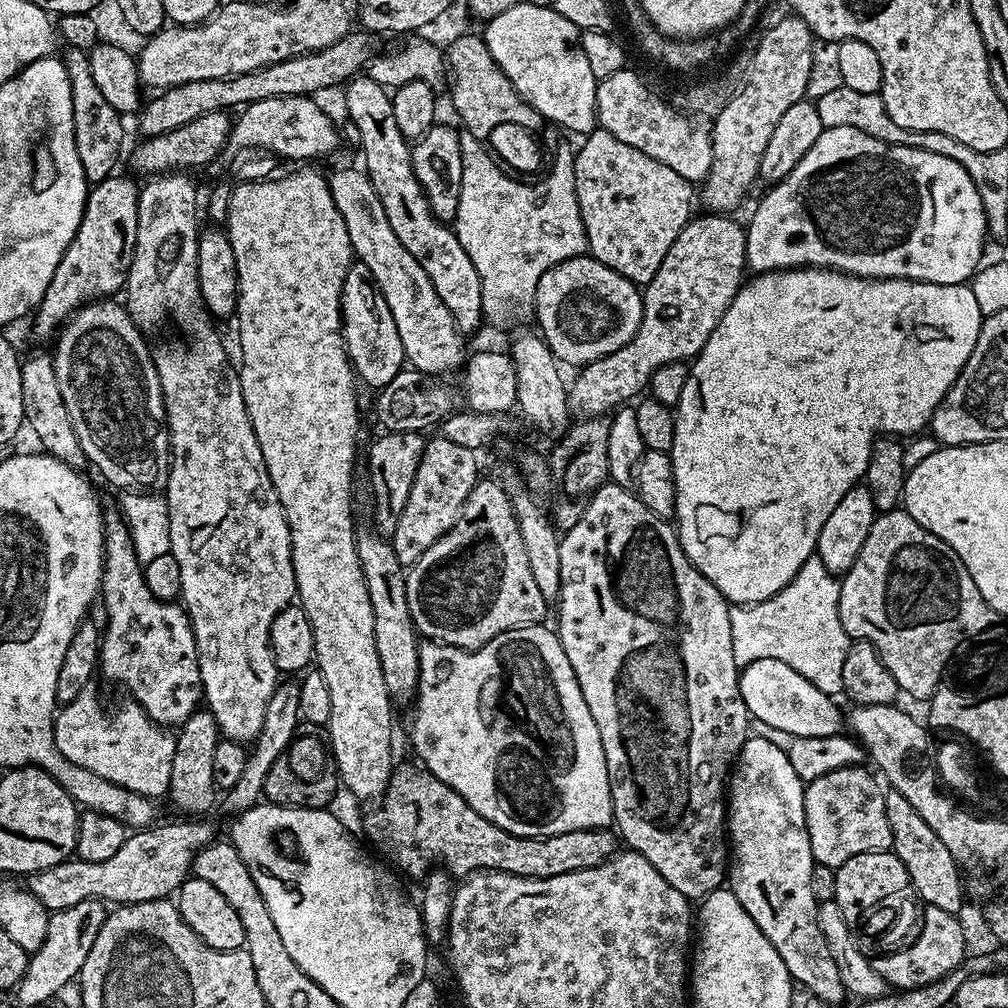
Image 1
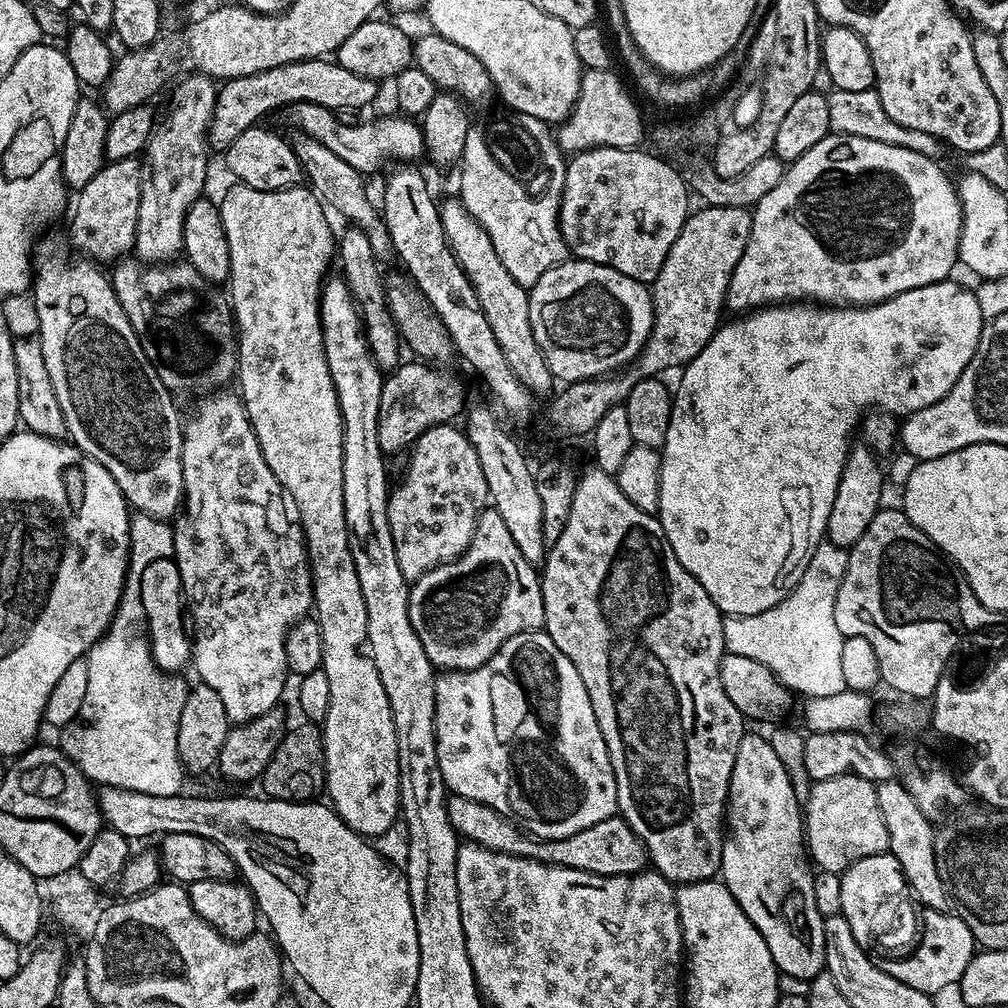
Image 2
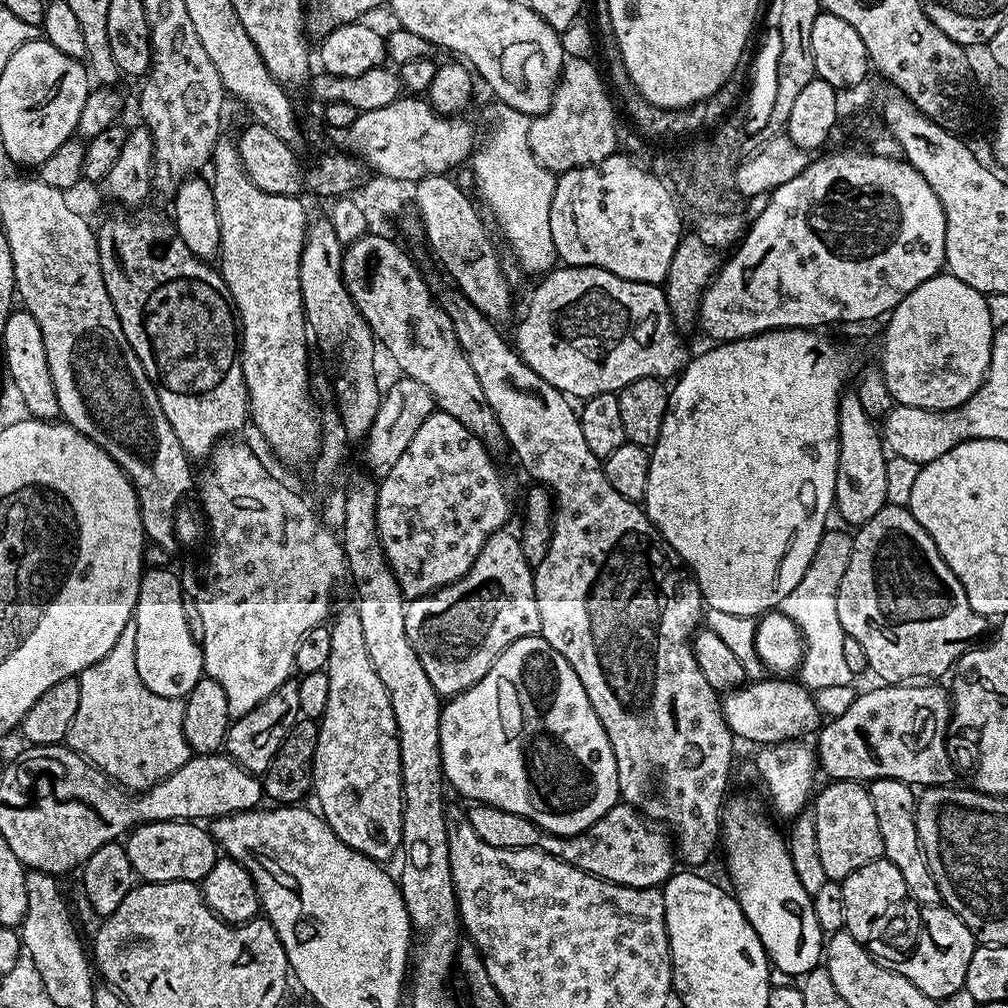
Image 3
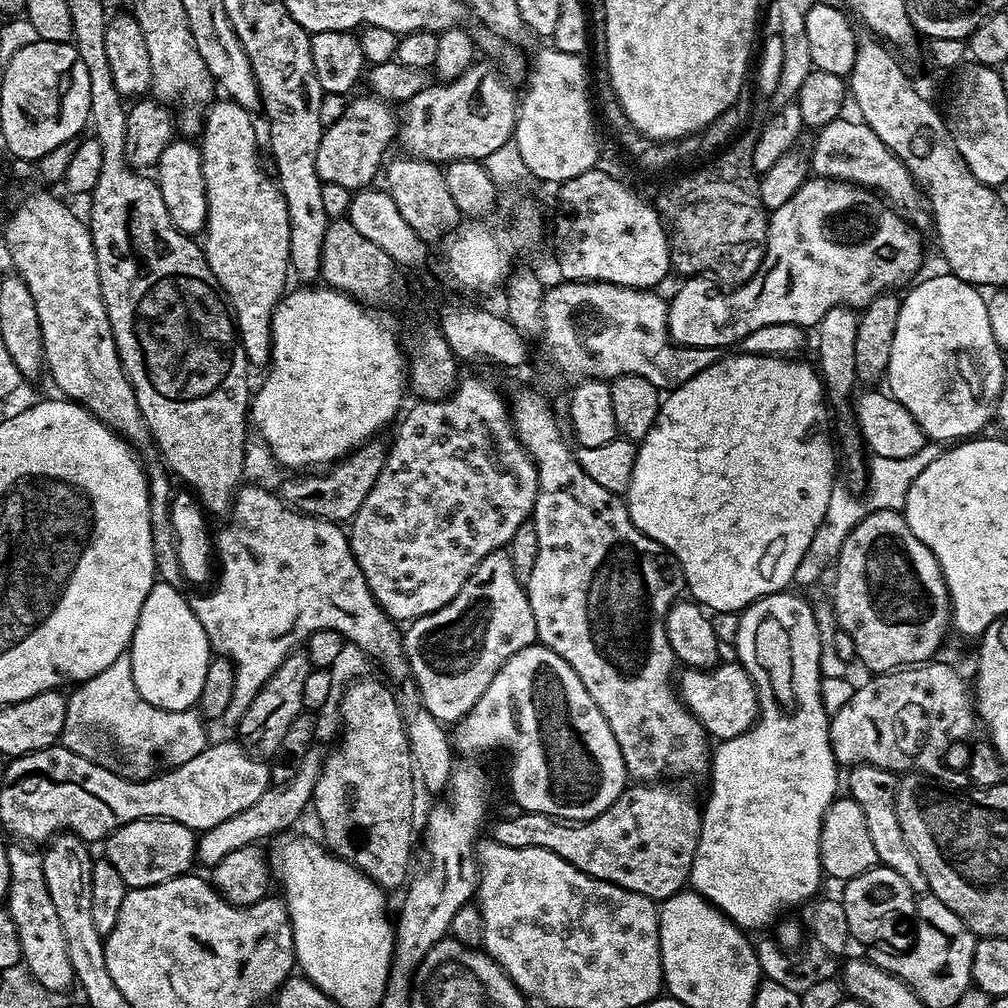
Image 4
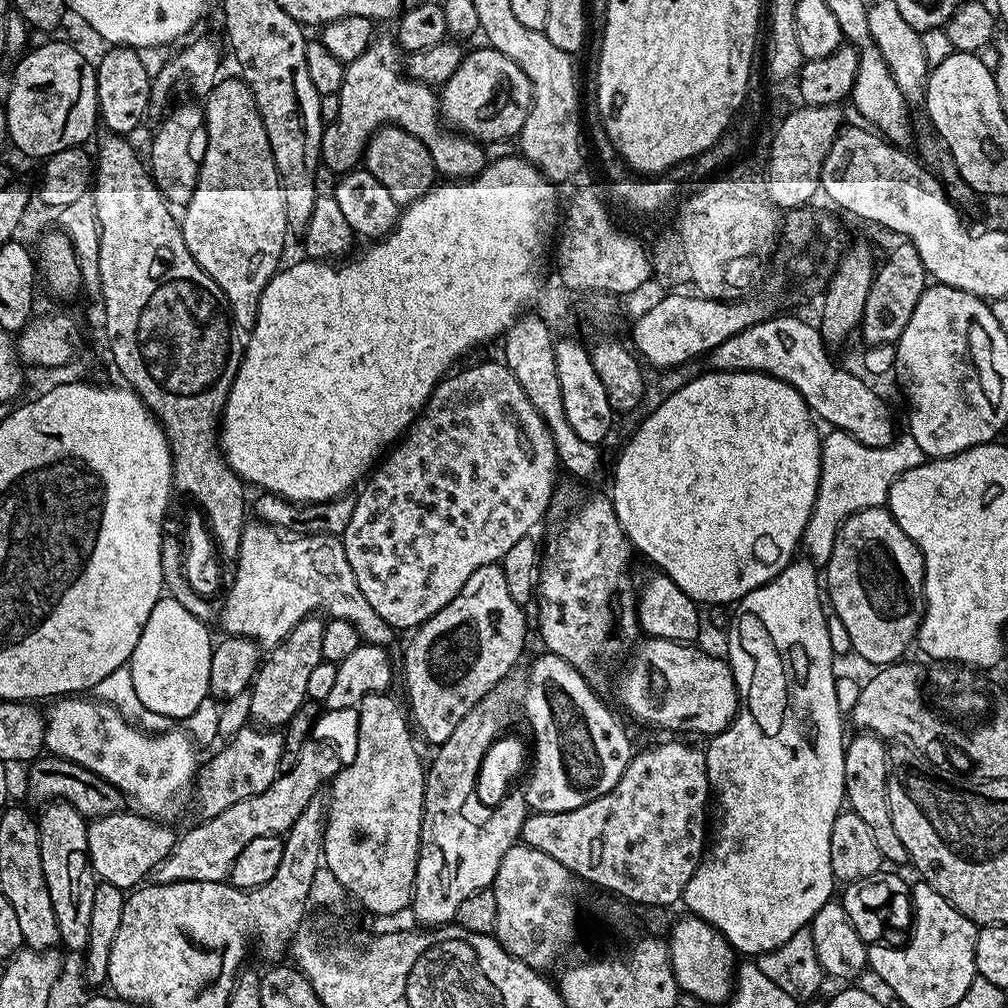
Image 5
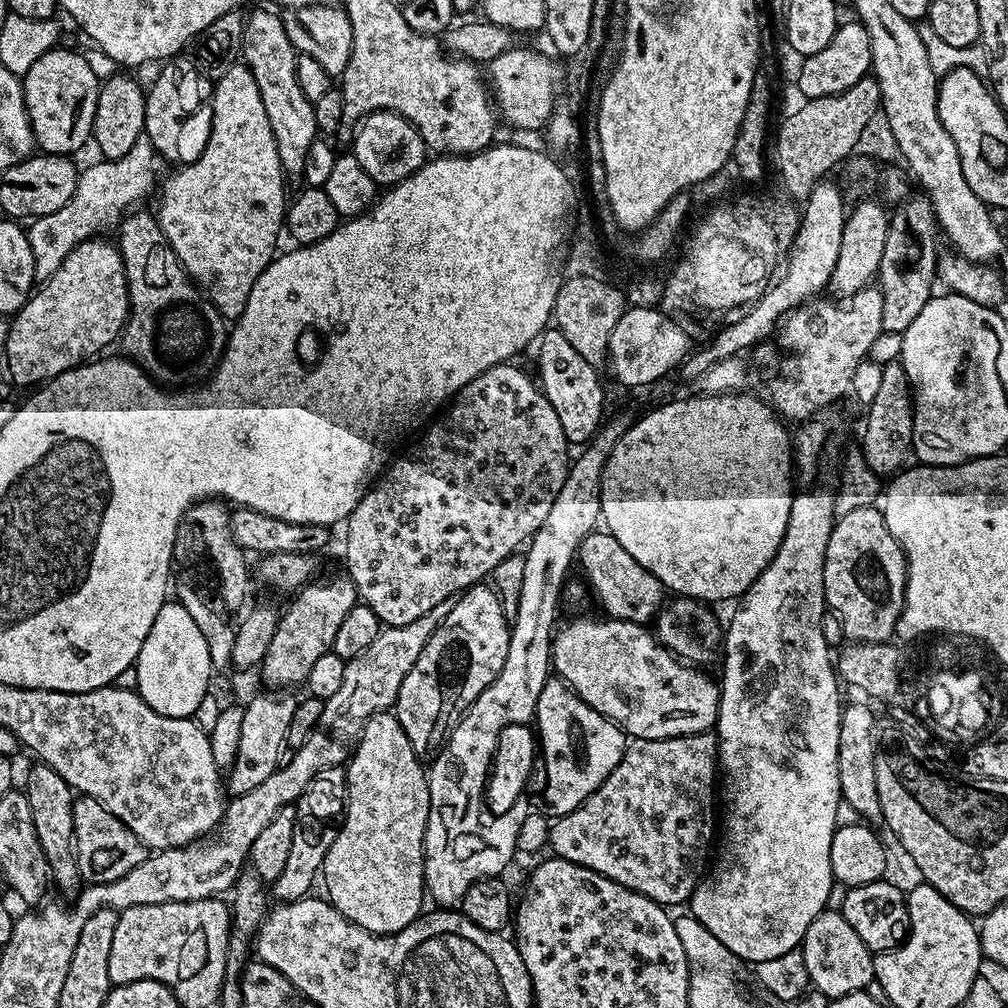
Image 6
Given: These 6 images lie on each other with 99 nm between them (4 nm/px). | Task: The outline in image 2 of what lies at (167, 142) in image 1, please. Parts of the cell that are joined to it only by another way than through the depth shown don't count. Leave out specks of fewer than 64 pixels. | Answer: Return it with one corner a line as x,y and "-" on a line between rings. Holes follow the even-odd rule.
332,58
299,60
286,66
274,66
256,76
225,80
216,94
214,114
208,127
208,143
215,151
217,148
217,153
223,154
244,130
259,125
267,112
272,112
275,108
287,109
302,102
314,102
335,113
348,109
363,110
375,98
376,88
377,81
353,74

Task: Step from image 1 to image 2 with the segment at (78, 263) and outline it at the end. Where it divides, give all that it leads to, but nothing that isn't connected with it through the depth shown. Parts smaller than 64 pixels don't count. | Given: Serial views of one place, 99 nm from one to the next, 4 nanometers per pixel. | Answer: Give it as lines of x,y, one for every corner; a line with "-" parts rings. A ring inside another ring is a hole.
135,156
130,158
122,158
105,163
102,170
98,170
98,174
94,174
94,178
90,178
90,182
86,182
86,186
82,186
75,193
76,196
76,213
72,216
72,225
68,228
68,236
72,239
72,244
77,248
77,253
83,254
87,259
93,262
101,262
100,260
119,261
121,258
127,257
136,246
136,231
138,230
138,202
142,202
142,174
140,173
141,161

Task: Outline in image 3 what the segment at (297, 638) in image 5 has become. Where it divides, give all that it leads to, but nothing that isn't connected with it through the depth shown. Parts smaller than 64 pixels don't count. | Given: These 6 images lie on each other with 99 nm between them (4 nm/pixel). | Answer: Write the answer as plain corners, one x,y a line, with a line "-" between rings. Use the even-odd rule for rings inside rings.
289,678
285,684
278,686
278,690
274,690
274,694
270,694
270,698
254,706
254,710
231,721
223,751
247,772
262,774
270,766
274,754
278,754
278,746
282,746
282,742
299,719
301,715
298,706
298,683
295,679

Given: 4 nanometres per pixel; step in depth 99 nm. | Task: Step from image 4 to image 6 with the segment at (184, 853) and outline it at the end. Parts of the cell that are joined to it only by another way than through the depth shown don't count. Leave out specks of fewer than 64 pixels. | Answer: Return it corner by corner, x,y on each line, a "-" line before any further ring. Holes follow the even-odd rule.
81,795
73,799
74,838
76,839
76,861
81,881
85,885
118,882
122,874
130,874
138,862
150,855
150,849
124,825
118,817
110,814
102,802
92,796

